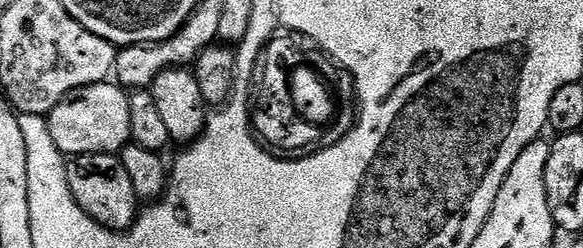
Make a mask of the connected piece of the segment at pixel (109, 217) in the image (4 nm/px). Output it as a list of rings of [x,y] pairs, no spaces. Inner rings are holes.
[[[92,154],[91,156],[72,156],[66,160],[68,174],[68,190],[72,190],[72,198],[100,226],[110,228],[113,232],[124,232],[134,225],[134,219],[140,211],[140,201],[136,190],[132,190],[132,178],[128,178],[128,170],[124,170],[121,159],[117,155]]]

